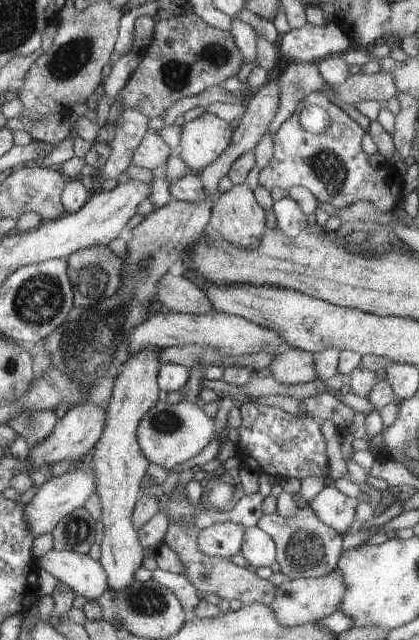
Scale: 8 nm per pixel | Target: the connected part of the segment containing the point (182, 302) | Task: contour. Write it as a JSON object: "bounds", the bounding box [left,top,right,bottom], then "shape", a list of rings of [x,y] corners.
{"bounds":[156,270,213,314],"shape":[[[179,270],[169,271],[159,280],[156,299],[172,312],[202,314],[213,310],[206,293]]]}

